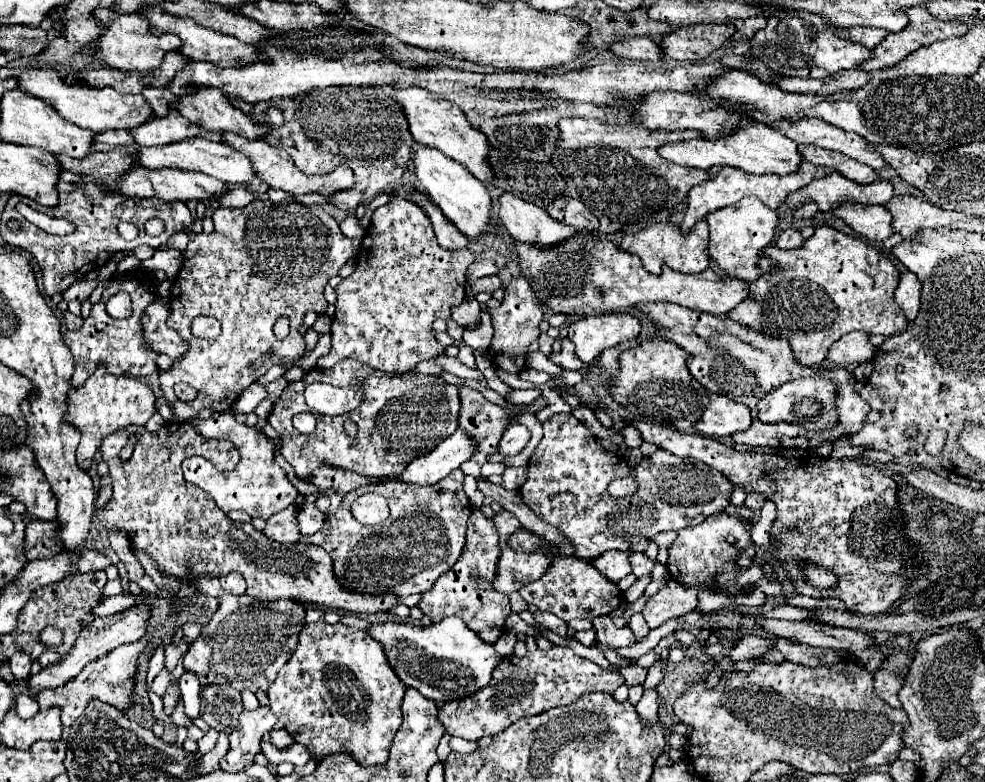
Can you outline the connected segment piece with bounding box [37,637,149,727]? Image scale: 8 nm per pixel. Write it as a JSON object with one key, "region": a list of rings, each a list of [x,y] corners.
{"region":[[[143,637],[141,641],[129,643],[129,645],[121,645],[117,649],[113,649],[111,653],[103,655],[97,661],[91,661],[77,677],[73,677],[71,681],[67,681],[67,685],[57,687],[57,689],[43,689],[37,695],[37,703],[39,707],[51,707],[51,705],[59,705],[61,707],[61,721],[63,725],[71,725],[85,709],[85,705],[89,703],[89,699],[97,697],[121,711],[125,711],[131,703],[131,687],[133,687],[133,675],[135,675],[135,661],[141,655],[141,651],[149,645],[147,637]]]}

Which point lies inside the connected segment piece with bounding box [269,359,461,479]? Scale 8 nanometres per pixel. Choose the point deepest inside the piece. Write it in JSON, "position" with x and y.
{"position":[409,424]}

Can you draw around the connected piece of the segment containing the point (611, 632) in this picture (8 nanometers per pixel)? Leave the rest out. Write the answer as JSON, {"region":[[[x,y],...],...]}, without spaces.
{"region":[[[597,617],[593,621],[593,627],[597,631],[597,641],[605,643],[609,647],[615,649],[623,649],[623,647],[631,647],[635,643],[633,631],[629,627],[615,627],[611,617]]]}

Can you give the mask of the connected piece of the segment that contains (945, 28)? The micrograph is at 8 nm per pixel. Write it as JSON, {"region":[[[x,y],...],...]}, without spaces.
{"region":[[[925,7],[907,9],[907,17],[909,17],[911,25],[907,25],[907,29],[903,29],[903,33],[889,33],[873,49],[875,57],[871,57],[871,61],[865,61],[863,65],[859,65],[859,69],[873,71],[873,69],[893,67],[901,59],[905,59],[909,53],[917,51],[919,47],[931,45],[939,39],[957,37],[957,35],[963,35],[967,31],[967,27],[961,23],[939,21],[939,19],[931,17]]]}

